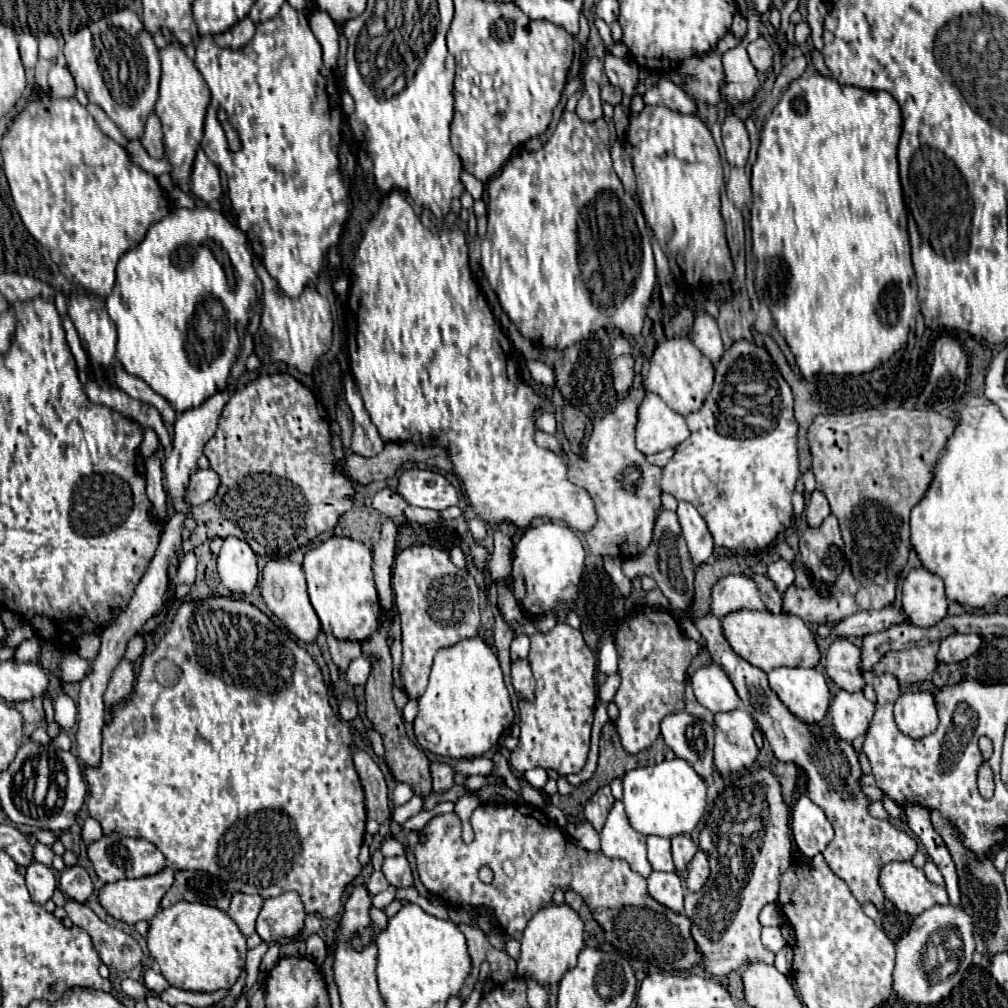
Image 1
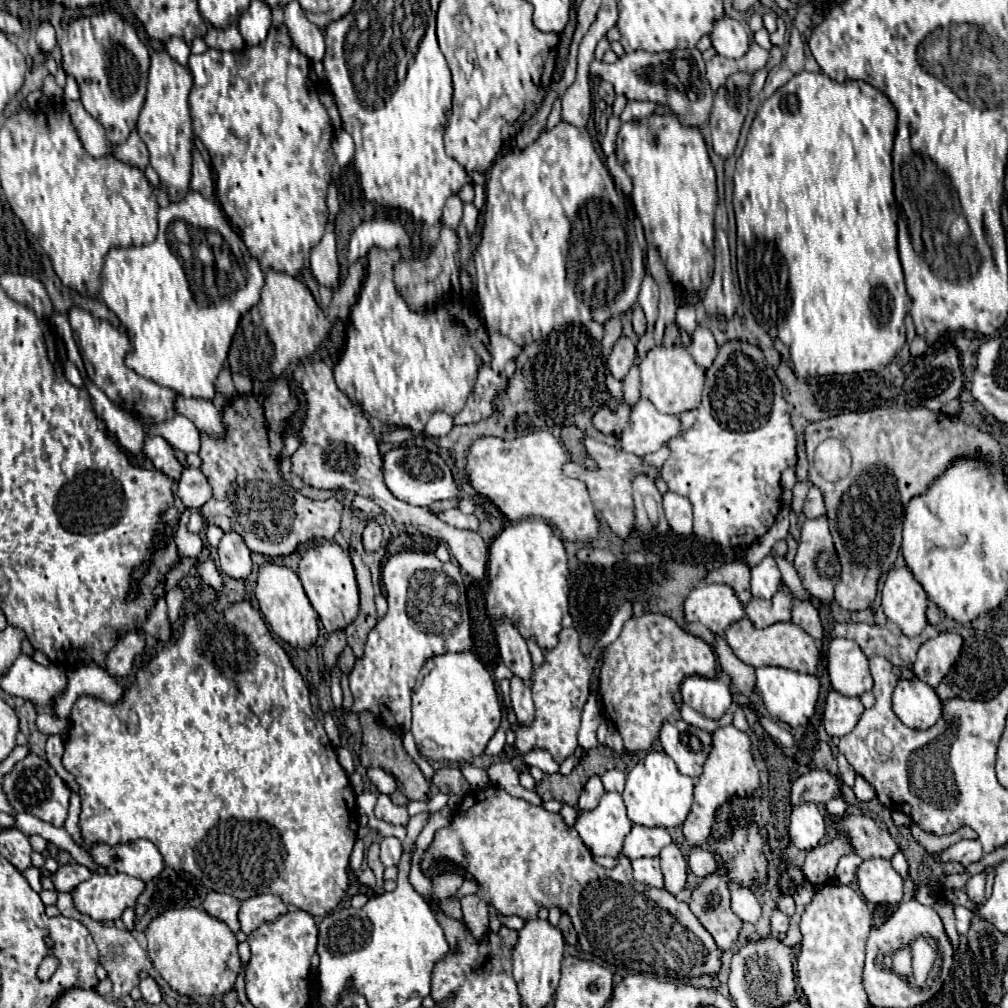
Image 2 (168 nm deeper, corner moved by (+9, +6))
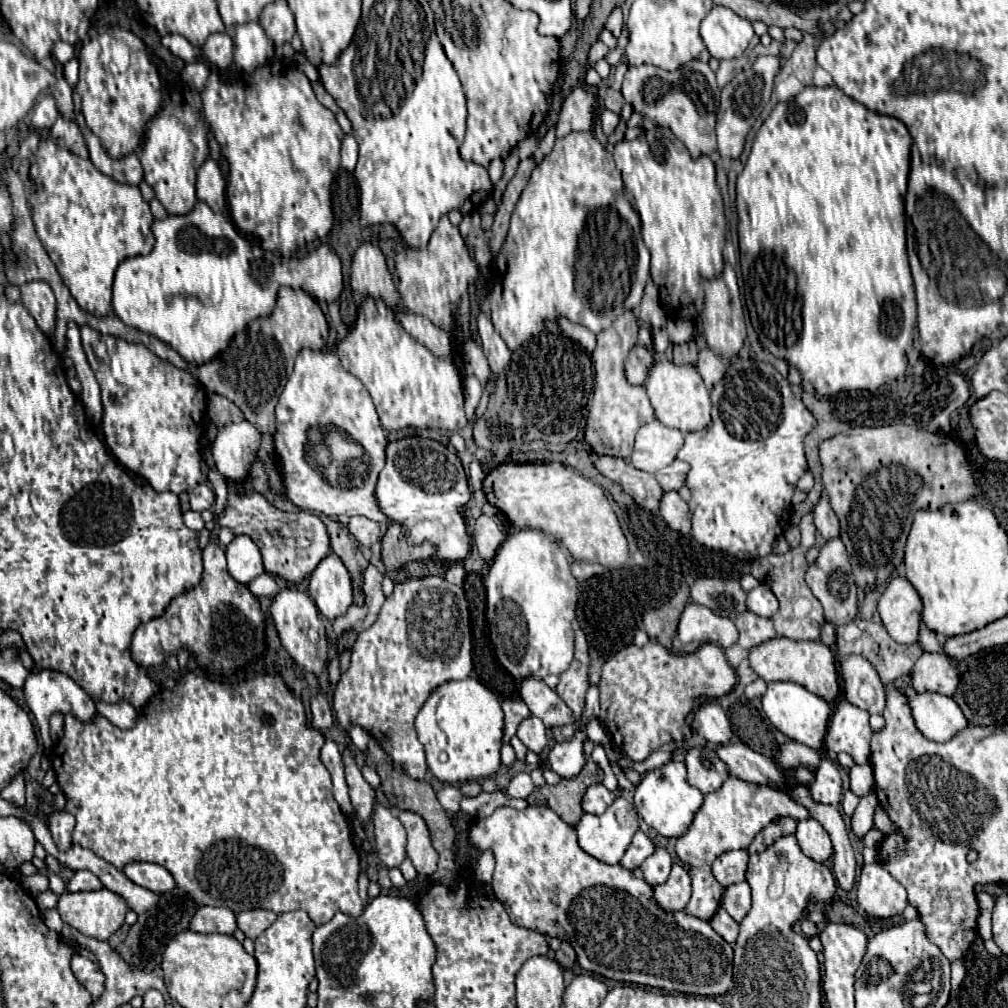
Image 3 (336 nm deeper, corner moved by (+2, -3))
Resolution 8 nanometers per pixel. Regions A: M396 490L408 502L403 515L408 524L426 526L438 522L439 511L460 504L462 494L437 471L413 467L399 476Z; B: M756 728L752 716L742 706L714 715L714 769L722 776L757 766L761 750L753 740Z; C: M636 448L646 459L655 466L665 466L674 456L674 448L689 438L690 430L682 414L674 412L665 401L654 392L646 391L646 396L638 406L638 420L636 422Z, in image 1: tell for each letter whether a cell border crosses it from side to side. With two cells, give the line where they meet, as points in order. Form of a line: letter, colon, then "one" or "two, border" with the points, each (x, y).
A: two, border (408, 505), (429, 508), (438, 512)
B: one
C: two, border (673, 449), (669, 447), (646, 455)

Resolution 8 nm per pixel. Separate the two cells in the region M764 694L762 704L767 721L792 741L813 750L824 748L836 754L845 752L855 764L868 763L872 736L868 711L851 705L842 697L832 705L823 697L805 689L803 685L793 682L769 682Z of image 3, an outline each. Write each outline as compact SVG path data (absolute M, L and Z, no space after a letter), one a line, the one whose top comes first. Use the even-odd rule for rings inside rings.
M775 681L767 684L762 696L763 712L769 723L792 741L802 743L813 750L821 750L832 715L833 705L793 682Z
M839 697L833 705L823 748L836 754L845 752L855 764L865 764L870 754L871 736L869 712Z

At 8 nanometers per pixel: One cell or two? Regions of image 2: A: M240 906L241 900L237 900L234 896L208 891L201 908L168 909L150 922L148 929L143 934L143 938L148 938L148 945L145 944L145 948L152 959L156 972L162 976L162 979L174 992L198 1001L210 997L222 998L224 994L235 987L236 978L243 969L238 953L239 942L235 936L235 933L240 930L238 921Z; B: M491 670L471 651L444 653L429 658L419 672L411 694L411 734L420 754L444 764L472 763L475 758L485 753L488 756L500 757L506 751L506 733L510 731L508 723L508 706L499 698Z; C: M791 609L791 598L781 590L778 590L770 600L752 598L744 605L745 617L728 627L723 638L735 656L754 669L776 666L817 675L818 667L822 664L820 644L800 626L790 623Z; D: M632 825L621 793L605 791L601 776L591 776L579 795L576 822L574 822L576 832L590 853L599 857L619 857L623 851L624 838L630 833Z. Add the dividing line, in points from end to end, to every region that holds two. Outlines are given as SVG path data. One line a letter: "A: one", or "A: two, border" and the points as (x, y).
A: two, border (200, 908), (223, 921), (234, 933)
B: two, border (499, 698), (499, 724), (487, 741), (484, 748), (485, 752)
C: two, border (745, 616), (758, 628), (764, 628), (777, 621), (789, 621)
D: two, border (605, 791), (600, 796), (599, 802), (591, 809), (577, 809)

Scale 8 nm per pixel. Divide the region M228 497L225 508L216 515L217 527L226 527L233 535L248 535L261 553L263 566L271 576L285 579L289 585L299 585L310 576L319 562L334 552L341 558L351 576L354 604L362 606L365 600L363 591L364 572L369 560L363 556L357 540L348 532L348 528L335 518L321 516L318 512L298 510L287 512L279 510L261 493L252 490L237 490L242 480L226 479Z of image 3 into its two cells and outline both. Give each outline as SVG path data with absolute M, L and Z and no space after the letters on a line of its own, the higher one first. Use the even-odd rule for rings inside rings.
M226 479L228 497L225 508L216 515L217 527L226 527L233 535L248 535L261 553L263 566L271 576L285 579L289 585L299 585L310 576L319 562L330 555L331 541L327 527L318 512L279 510L261 493L237 490L242 480Z
M322 516L322 520L329 533L332 552L341 558L347 572L351 576L354 604L362 606L365 600L362 588L364 572L369 564L369 560L363 556L360 544L350 535L346 526L340 524L335 518Z

